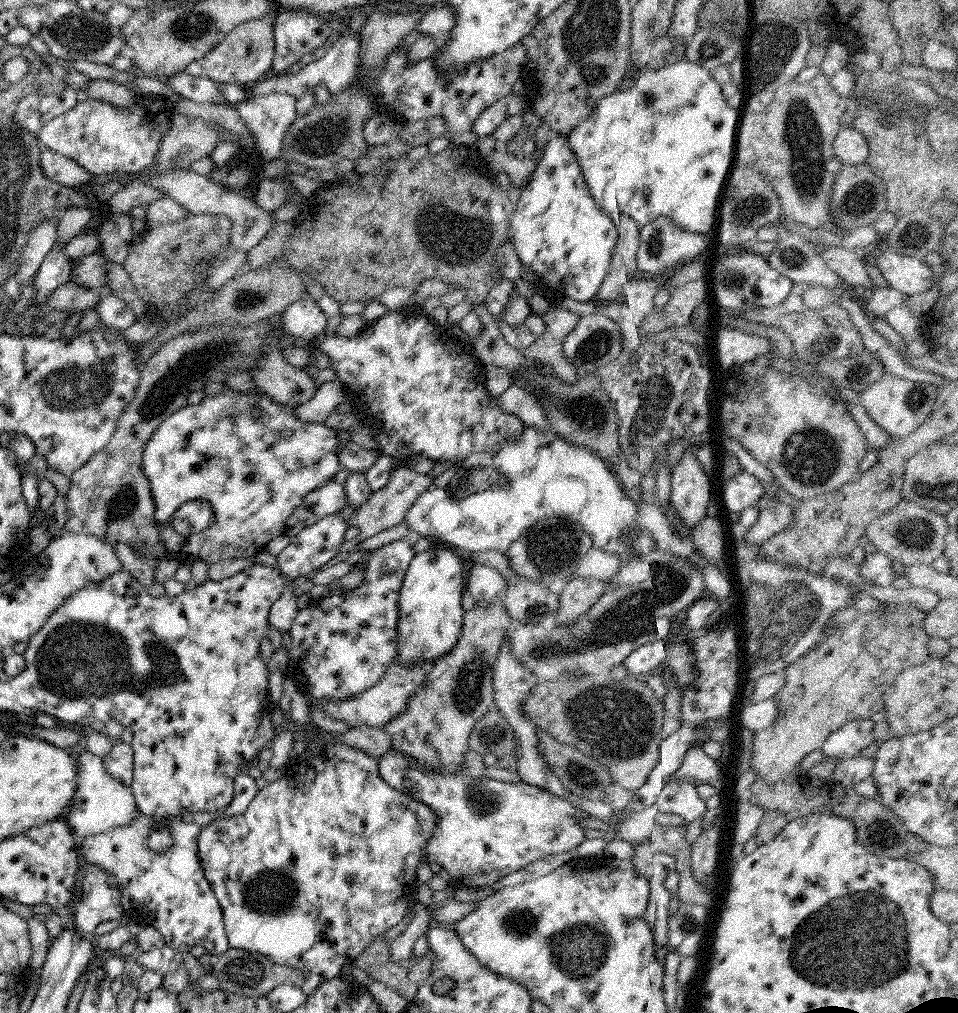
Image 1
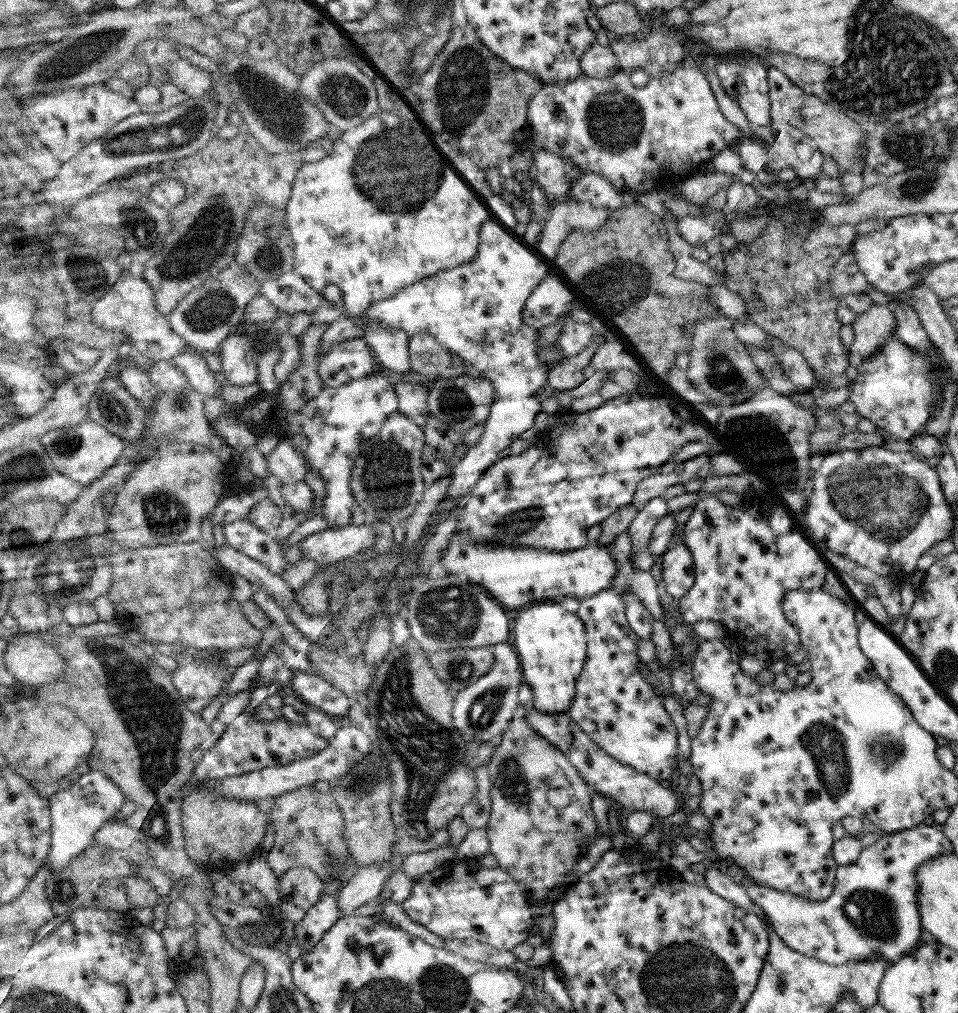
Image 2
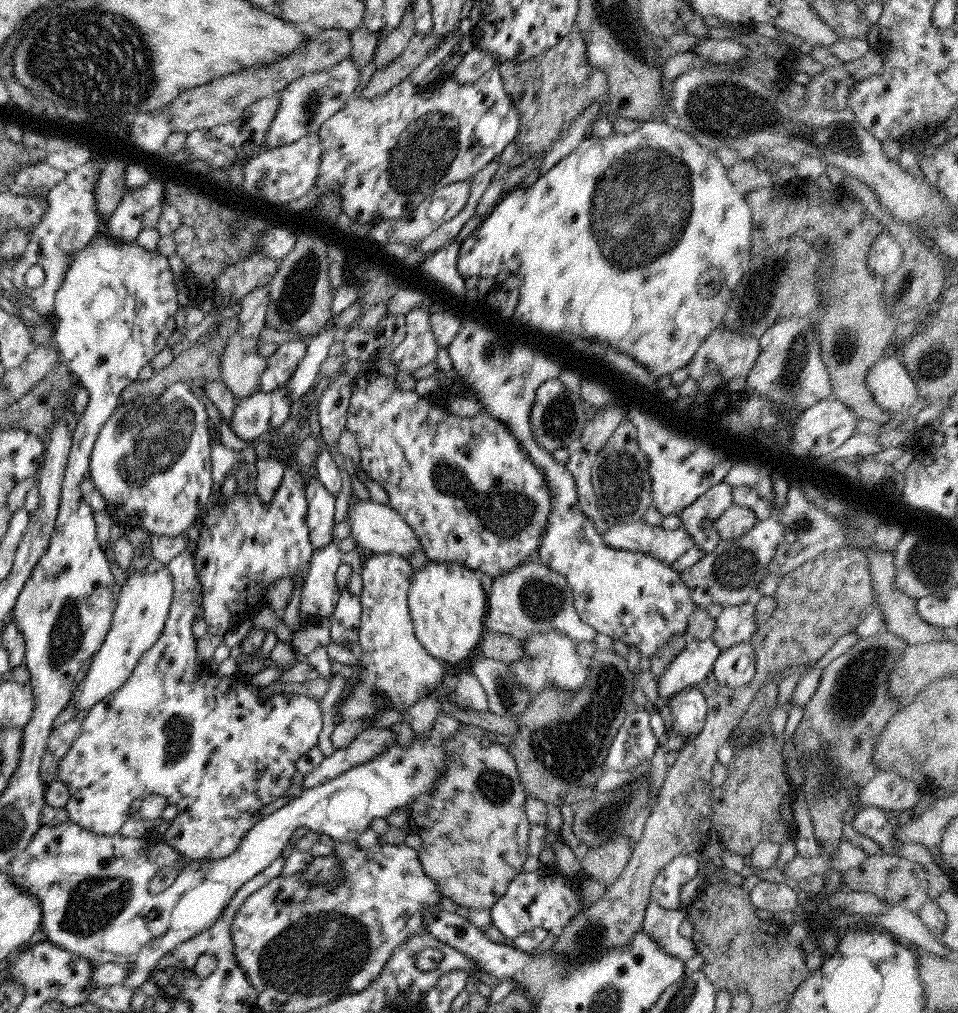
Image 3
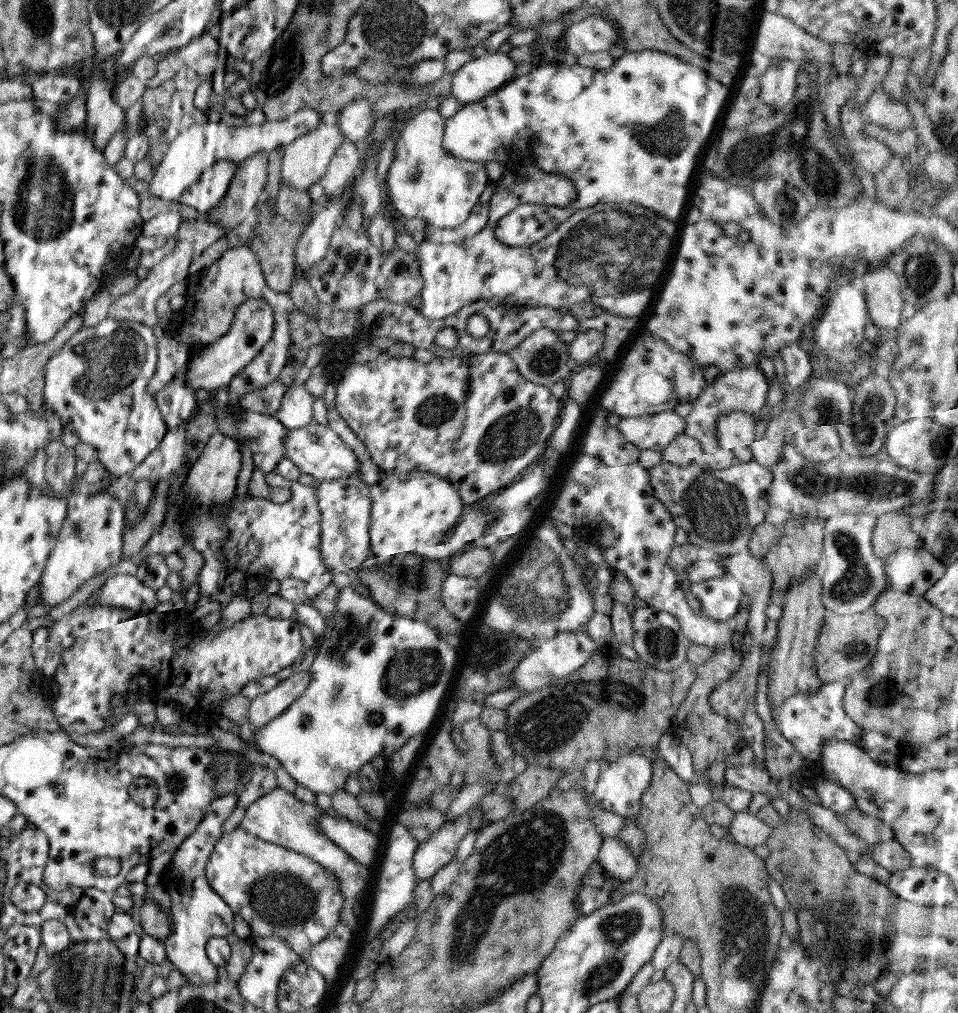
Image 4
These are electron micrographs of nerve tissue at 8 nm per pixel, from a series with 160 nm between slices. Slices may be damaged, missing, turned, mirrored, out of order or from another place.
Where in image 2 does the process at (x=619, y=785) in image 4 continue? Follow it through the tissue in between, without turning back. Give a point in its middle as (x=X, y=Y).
(x=302, y=887)

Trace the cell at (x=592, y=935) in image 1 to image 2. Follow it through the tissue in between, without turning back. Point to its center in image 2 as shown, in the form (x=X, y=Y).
(x=390, y=1004)

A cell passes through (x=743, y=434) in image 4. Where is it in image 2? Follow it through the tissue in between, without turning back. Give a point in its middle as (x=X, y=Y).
(x=284, y=462)

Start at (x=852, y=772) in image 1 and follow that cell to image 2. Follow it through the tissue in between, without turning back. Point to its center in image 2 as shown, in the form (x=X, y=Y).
(x=112, y=835)

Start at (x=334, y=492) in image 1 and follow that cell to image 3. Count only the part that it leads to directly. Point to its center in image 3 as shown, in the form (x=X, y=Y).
(x=320, y=505)

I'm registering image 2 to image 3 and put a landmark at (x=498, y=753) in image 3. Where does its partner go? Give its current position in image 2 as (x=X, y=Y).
(x=505, y=769)

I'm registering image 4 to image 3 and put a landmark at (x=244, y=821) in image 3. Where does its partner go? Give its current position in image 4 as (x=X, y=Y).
(x=213, y=741)

